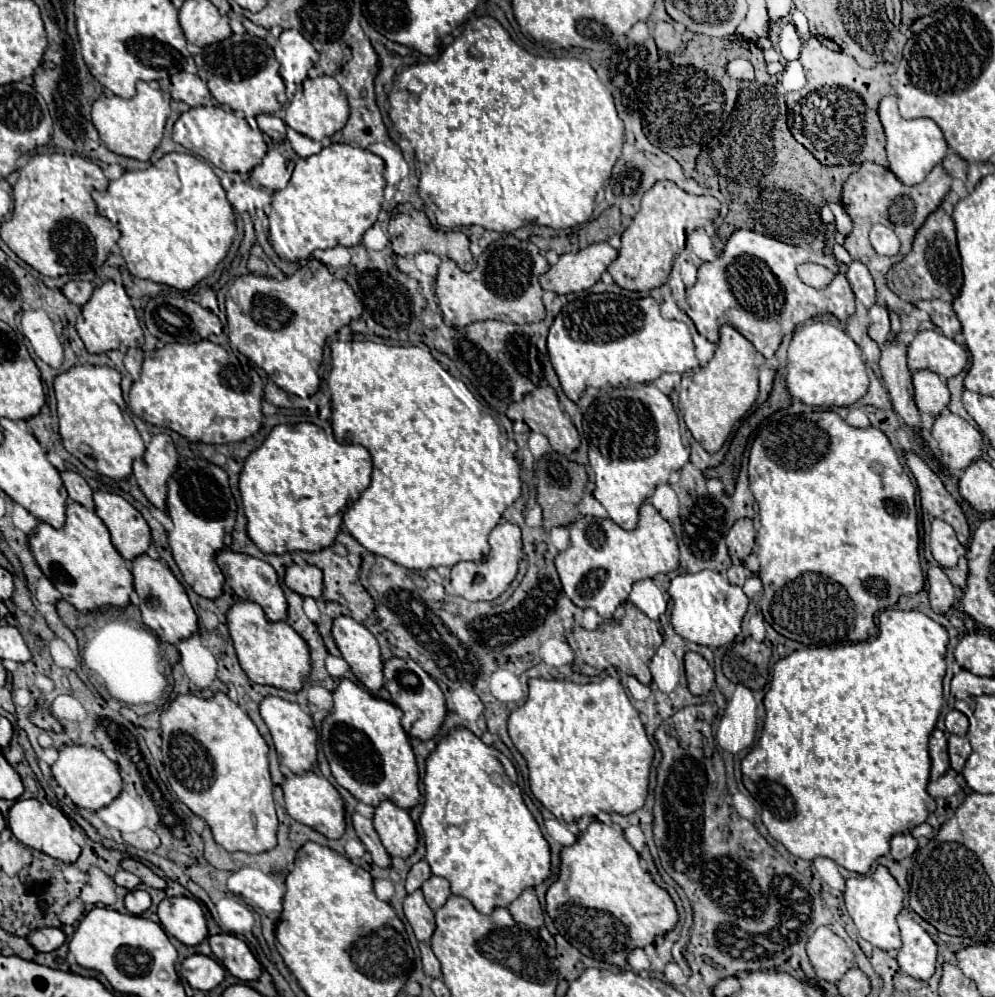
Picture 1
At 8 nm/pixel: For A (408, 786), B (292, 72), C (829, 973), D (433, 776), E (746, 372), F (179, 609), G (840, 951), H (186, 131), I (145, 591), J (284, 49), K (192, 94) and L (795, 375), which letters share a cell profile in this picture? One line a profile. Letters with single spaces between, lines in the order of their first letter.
A
B J
C G
D
E
F I
H
K
L

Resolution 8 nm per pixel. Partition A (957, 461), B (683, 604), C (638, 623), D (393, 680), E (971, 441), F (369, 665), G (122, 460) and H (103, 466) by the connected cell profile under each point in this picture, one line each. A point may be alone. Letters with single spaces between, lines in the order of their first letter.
A E
B
C
D
F
G H

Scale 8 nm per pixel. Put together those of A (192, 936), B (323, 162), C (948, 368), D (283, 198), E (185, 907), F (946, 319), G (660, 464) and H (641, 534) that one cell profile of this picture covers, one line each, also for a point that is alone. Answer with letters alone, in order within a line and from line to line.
A E
B D
C
F
G
H

